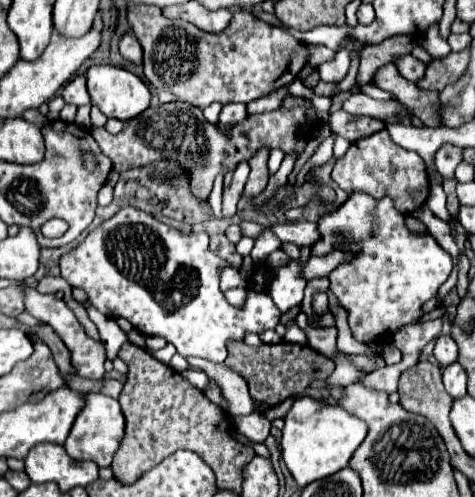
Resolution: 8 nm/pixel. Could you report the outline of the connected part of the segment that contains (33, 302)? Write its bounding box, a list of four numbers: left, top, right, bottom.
[24,288,106,379]

